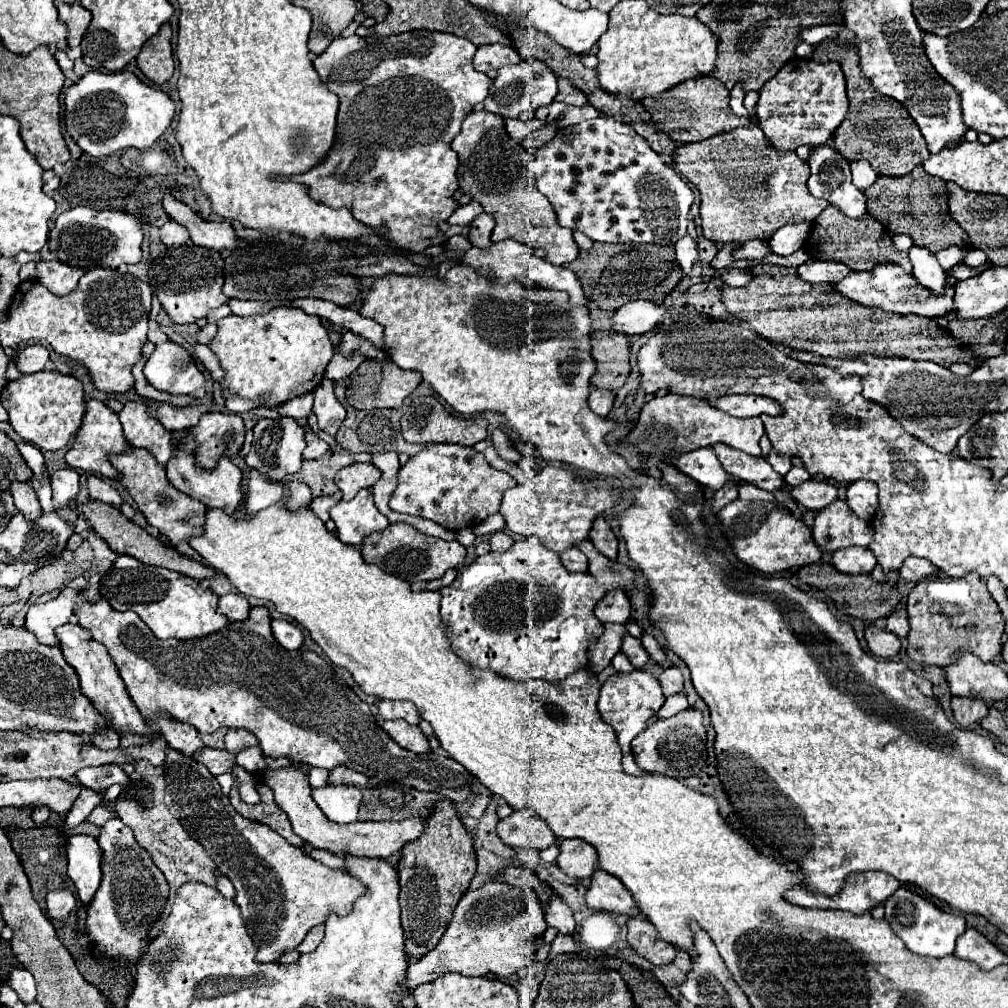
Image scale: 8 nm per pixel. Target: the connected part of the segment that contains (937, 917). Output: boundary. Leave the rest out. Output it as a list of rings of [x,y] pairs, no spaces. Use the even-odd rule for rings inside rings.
[[[900,886],[886,902],[884,902],[884,920],[892,926],[898,938],[906,944],[906,948],[920,956],[950,956],[956,946],[956,938],[966,930],[966,922],[962,916],[946,914],[936,904],[926,900],[924,896]]]

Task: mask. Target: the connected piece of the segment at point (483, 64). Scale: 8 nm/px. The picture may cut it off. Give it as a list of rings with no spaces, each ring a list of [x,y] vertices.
[[[486,44],[480,46],[474,54],[474,68],[478,72],[488,72],[488,70],[498,70],[506,64],[516,64],[520,60],[520,54],[516,48],[512,46],[504,46],[504,44]]]

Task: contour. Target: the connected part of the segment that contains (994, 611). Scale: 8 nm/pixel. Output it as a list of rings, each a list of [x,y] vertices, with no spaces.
[[[968,572],[960,578],[932,576],[920,580],[908,596],[908,656],[922,664],[946,666],[954,650],[970,650],[982,662],[990,662],[1000,654],[1000,638],[1004,634],[1006,620],[1002,610],[990,596],[986,582],[976,572]]]

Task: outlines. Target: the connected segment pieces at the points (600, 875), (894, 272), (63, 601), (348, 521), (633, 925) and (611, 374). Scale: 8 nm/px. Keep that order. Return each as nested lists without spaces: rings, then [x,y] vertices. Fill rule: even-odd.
[[[596,870],[592,876],[590,890],[586,892],[586,902],[592,910],[598,912],[612,912],[624,916],[638,916],[638,904],[634,902],[630,890],[618,882],[618,878],[610,876],[604,870]]]
[[[886,262],[876,266],[874,270],[862,270],[862,272],[852,272],[846,276],[842,282],[838,282],[834,288],[864,306],[874,306],[886,312],[896,312],[896,314],[918,314],[918,316],[928,316],[928,318],[940,318],[948,314],[954,308],[954,280],[952,276],[946,278],[946,290],[940,296],[934,296],[928,288],[920,286],[918,280],[912,274],[906,274],[902,266]]]
[[[64,588],[58,598],[32,606],[26,614],[24,626],[38,638],[38,642],[48,644],[48,646],[60,646],[54,628],[68,624],[68,622],[76,622],[78,618],[76,618],[74,610],[86,602],[90,602],[90,600],[86,598],[84,590]]]
[[[368,488],[360,490],[352,500],[340,500],[336,506],[332,506],[330,518],[336,522],[338,538],[352,546],[360,546],[366,536],[388,526],[386,516],[376,510]]]
[[[640,918],[628,920],[628,944],[656,966],[670,964],[676,958],[676,948],[660,940],[658,932],[648,920],[640,920]]]
[[[614,330],[592,332],[592,356],[598,362],[598,370],[592,384],[606,390],[618,390],[624,386],[630,374],[630,342],[626,334]]]

